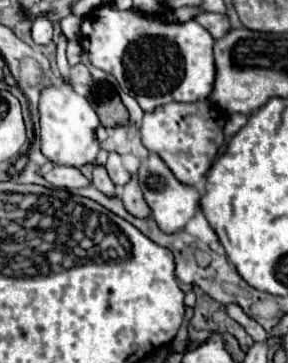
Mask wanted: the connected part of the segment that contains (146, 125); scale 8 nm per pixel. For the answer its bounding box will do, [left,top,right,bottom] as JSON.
[141,103,227,185]

